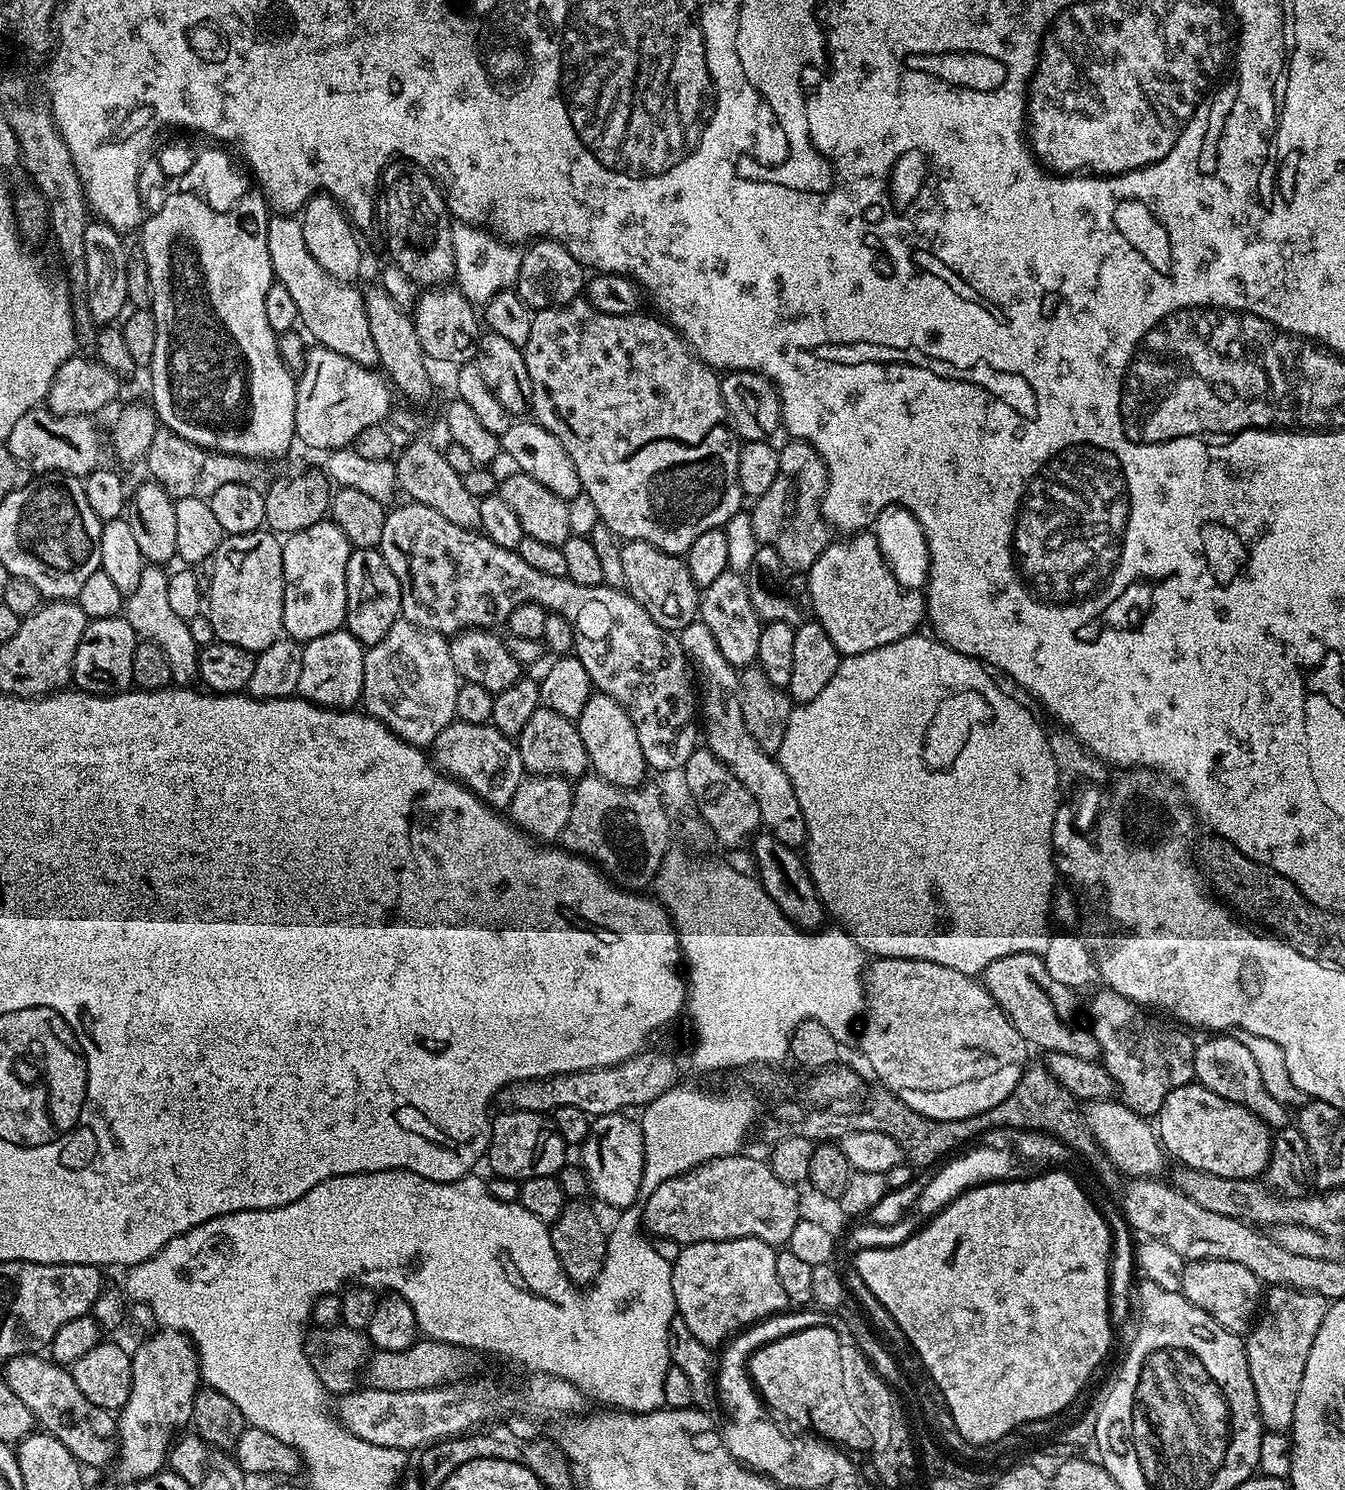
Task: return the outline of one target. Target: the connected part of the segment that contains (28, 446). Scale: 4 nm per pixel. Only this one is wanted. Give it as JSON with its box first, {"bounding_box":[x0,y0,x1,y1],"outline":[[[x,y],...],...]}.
{"bounding_box":[6,406,101,478],"outline":[[[37,406],[14,422],[14,430],[10,430],[6,443],[10,454],[33,473],[83,478],[101,463],[100,436],[92,422],[87,416],[59,416],[48,411],[47,407]]]}

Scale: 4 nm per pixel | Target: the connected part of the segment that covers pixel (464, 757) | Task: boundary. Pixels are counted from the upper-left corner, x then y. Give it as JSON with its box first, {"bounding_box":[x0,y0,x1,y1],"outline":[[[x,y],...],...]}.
{"bounding_box":[430,720,526,810],"outline":[[[456,720],[430,746],[430,759],[449,780],[457,780],[479,800],[497,810],[507,809],[514,790],[526,779],[522,754],[513,737],[502,734],[491,722],[475,724]]]}

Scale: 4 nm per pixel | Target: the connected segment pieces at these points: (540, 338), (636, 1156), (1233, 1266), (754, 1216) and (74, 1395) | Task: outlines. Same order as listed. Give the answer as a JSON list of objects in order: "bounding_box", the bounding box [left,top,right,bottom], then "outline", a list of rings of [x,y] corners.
[{"bounding_box":[522,298,746,557],"outline":[[[577,298],[569,304],[557,308],[541,308],[530,322],[530,338],[526,338],[522,349],[526,358],[526,370],[530,374],[532,387],[532,407],[530,409],[535,423],[542,425],[562,446],[566,446],[566,454],[570,454],[570,462],[574,462],[574,470],[578,470],[578,478],[583,495],[588,495],[590,503],[596,507],[599,523],[604,524],[621,541],[641,540],[650,542],[658,550],[668,552],[672,556],[683,557],[694,546],[694,542],[706,530],[724,528],[728,520],[742,511],[742,502],[746,497],[738,482],[738,458],[741,441],[738,439],[728,418],[728,411],[722,402],[720,376],[717,369],[709,366],[705,360],[694,355],[691,348],[684,343],[679,332],[673,330],[671,324],[655,315],[602,314],[586,298]]]},{"bounding_box":[579,1112,644,1210],"outline":[[[620,1112],[597,1116],[591,1121],[590,1138],[579,1149],[579,1163],[588,1176],[591,1195],[615,1210],[633,1207],[641,1199],[642,1170],[644,1169],[644,1143],[642,1130],[635,1119]]]},{"bounding_box":[1179,1261,1262,1334],"outline":[[[1189,1261],[1185,1263],[1179,1291],[1192,1305],[1205,1310],[1219,1325],[1237,1334],[1245,1333],[1251,1327],[1262,1302],[1262,1282],[1238,1262]]]},{"bounding_box":[642,1154,802,1246],"outline":[[[737,1154],[707,1160],[697,1168],[670,1178],[658,1186],[643,1201],[642,1224],[649,1233],[659,1238],[676,1240],[682,1246],[710,1242],[711,1240],[737,1240],[738,1238],[758,1238],[773,1246],[787,1245],[794,1226],[802,1219],[800,1212],[800,1196],[793,1185],[782,1182],[772,1173],[763,1159],[755,1160],[752,1156]]]},{"bounding_box":[2,1354,117,1468],"outline":[[[29,1354],[26,1356],[15,1356],[3,1365],[2,1379],[22,1398],[24,1405],[32,1411],[33,1417],[38,1421],[39,1427],[48,1435],[58,1438],[66,1450],[70,1450],[72,1457],[82,1466],[88,1464],[92,1468],[100,1468],[103,1464],[111,1465],[117,1459],[117,1417],[113,1413],[102,1410],[102,1406],[94,1406],[82,1390],[78,1390],[78,1382],[74,1382],[71,1371],[67,1367],[53,1362],[44,1354]]]}]

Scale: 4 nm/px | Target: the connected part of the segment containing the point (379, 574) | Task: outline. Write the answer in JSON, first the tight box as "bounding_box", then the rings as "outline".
{"bounding_box":[346,547,401,646],"outline":[[[379,547],[353,548],[346,562],[346,630],[365,646],[382,642],[382,638],[386,638],[386,630],[401,619],[401,602],[398,578],[394,578],[394,570],[386,566],[386,558],[382,558]]]}

